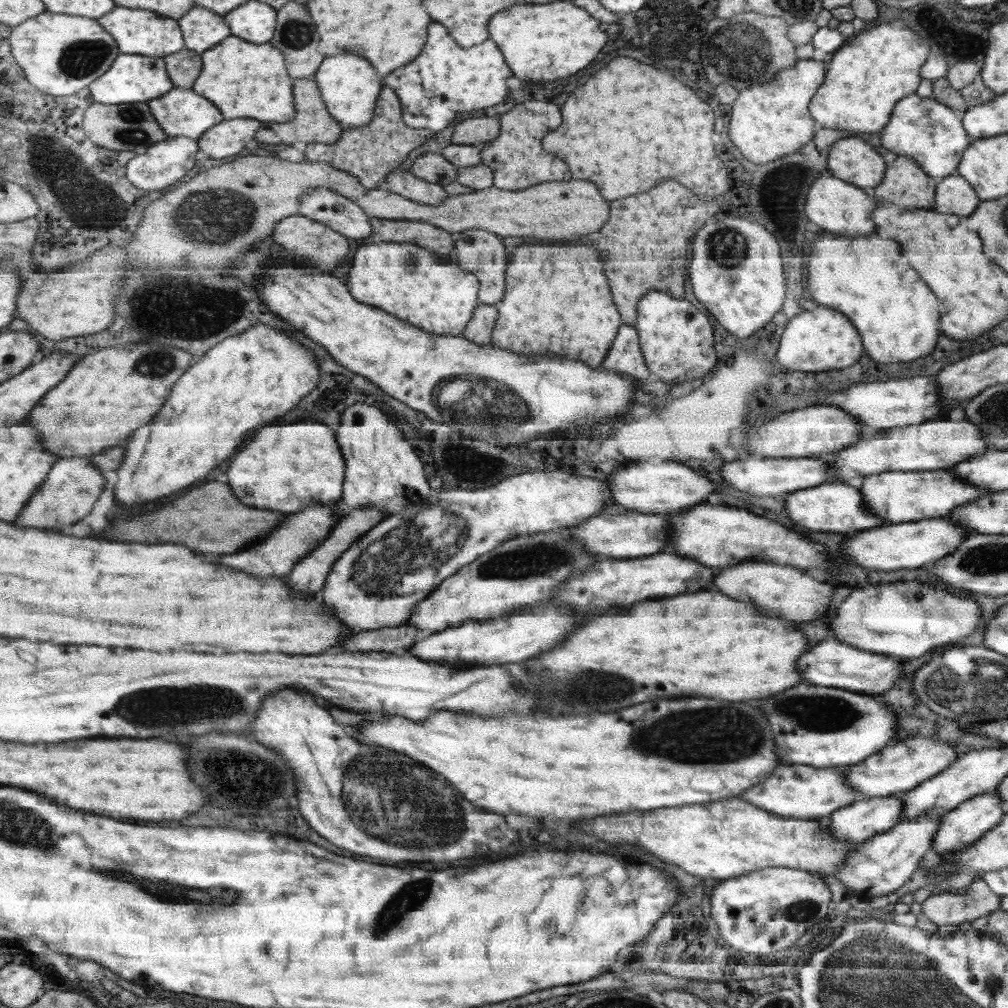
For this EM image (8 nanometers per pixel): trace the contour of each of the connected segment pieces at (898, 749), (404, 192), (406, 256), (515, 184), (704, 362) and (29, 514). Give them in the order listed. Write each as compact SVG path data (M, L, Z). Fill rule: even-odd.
M938 735L914 736L905 742L899 742L890 748L884 748L867 760L852 766L847 766L844 776L847 783L856 791L860 798L884 798L896 794L903 794L921 783L936 777L955 763L959 755L952 746L942 742Z
M409 170L388 174L386 188L399 193L400 196L408 196L408 200L416 200L420 204L432 204L432 206L438 206L449 198L443 185L422 180Z
M380 242L366 244L356 252L348 272L348 284L352 284L352 296L364 300L364 304L376 304L426 332L458 336L478 306L479 282L474 274L460 270L458 264L436 262L434 254L420 246Z
M534 100L534 102L522 102L518 106L513 106L506 116L501 116L500 124L502 130L491 142L486 142L480 146L481 163L488 165L488 168L496 168L494 172L494 186L506 191L520 191L544 182L552 180L570 180L570 170L568 166L542 150L542 138L552 132L552 126L560 126L560 110L558 106L544 102L544 100Z
M651 290L641 299L638 306L638 321L635 327L639 333L639 344L652 374L661 382L680 385L686 380L706 376L718 358L714 354L712 326L710 320L696 312L696 308L685 298L674 297L667 292Z
M94 457L66 458L58 462L48 475L47 482L32 497L31 502L21 512L15 523L22 527L34 527L48 531L67 532L71 525L79 523L92 514L98 500L108 488L108 480L95 466Z

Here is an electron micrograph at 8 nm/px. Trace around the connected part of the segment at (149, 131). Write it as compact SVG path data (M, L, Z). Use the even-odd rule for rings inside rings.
M136 102L136 104L94 104L90 112L90 120L94 120L94 140L96 144L112 150L136 150L138 155L146 155L149 150L168 140L171 136L152 112L150 102ZM122 142L122 146L118 144Z

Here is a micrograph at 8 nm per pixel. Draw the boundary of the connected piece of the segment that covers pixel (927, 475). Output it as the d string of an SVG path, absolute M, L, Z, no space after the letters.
M940 470L940 472L920 471L888 471L878 474L863 476L863 496L868 496L868 504L873 513L890 520L892 524L898 522L912 522L912 520L926 520L938 517L947 517L955 508L964 506L969 502L975 502L986 494L979 486L964 484L958 476Z

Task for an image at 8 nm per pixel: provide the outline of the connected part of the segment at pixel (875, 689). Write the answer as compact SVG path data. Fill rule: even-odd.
M824 640L816 644L816 648L808 650L808 656L800 660L800 668L804 668L804 678L816 686L843 688L853 693L865 693L871 696L890 690L902 678L900 660L864 652L838 640Z

